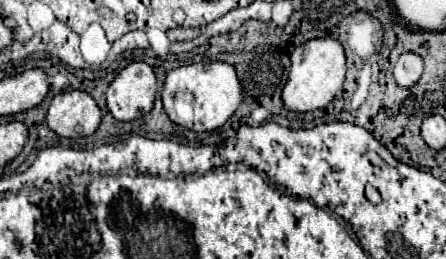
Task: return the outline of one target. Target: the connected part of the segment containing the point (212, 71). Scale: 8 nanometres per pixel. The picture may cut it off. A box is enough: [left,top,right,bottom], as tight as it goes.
[161,61,243,131]

